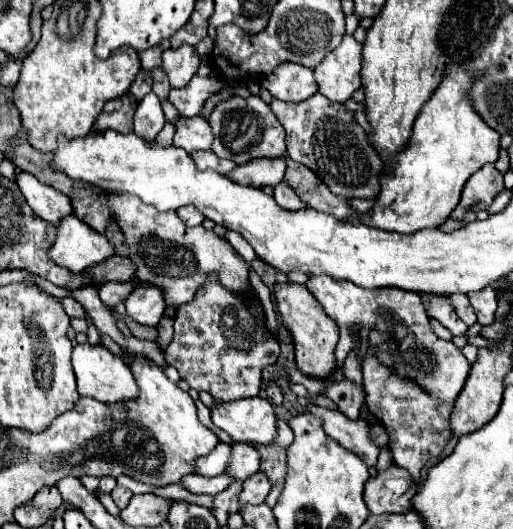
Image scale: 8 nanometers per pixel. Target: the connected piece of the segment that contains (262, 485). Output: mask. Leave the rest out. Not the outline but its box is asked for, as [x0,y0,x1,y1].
[238,472,270,512]

